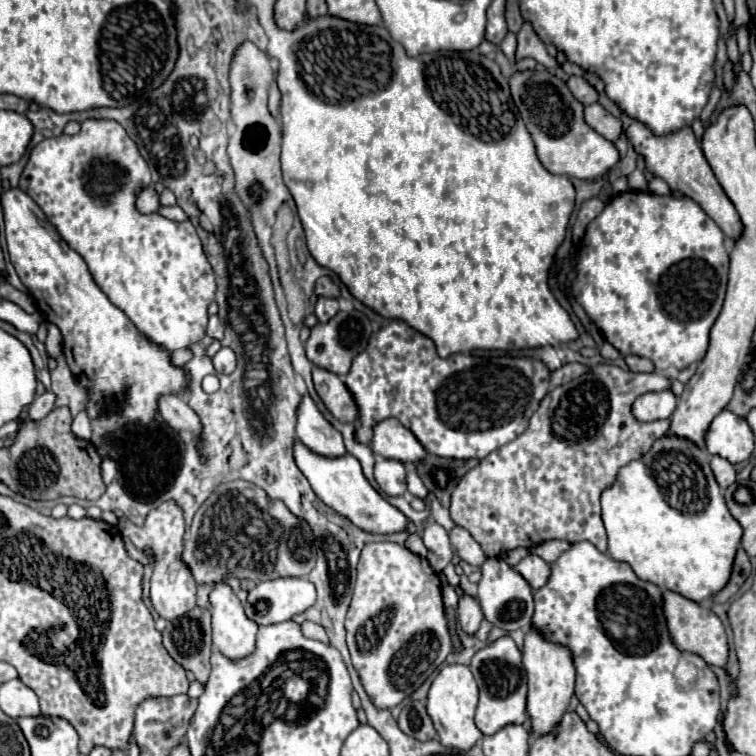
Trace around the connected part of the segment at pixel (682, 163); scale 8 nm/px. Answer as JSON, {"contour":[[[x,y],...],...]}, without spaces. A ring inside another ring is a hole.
{"contour":[[[633,122],[625,130],[625,138],[635,148],[635,152],[645,158],[645,166],[653,176],[663,178],[673,192],[695,200],[717,222],[717,226],[725,232],[725,236],[729,236],[731,240],[739,238],[739,232],[741,232],[739,214],[737,214],[735,206],[731,204],[731,200],[727,198],[727,194],[721,190],[691,128],[683,128],[675,134],[667,134],[667,136],[653,136],[641,122]]]}

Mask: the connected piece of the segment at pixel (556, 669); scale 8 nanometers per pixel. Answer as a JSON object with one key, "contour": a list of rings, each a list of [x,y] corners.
{"contour":[[[533,628],[525,636],[525,648],[523,648],[523,666],[529,680],[529,694],[527,694],[527,716],[529,716],[529,728],[537,736],[551,734],[563,714],[567,712],[569,700],[573,696],[575,688],[575,668],[571,662],[571,652],[565,646],[547,642],[535,632]]]}

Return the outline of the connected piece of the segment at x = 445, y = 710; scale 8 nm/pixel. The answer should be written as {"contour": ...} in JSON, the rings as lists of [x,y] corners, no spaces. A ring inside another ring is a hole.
{"contour":[[[463,664],[443,666],[437,678],[433,680],[427,696],[427,714],[433,720],[433,726],[443,746],[455,750],[469,750],[471,746],[475,746],[475,742],[483,736],[473,722],[475,708],[477,708],[477,682],[469,666]]]}

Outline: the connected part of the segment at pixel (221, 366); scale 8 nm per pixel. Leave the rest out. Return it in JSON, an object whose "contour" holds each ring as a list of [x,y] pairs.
{"contour":[[[221,348],[215,356],[213,356],[213,366],[217,372],[221,374],[231,374],[237,366],[237,358],[235,352],[231,348]]]}

